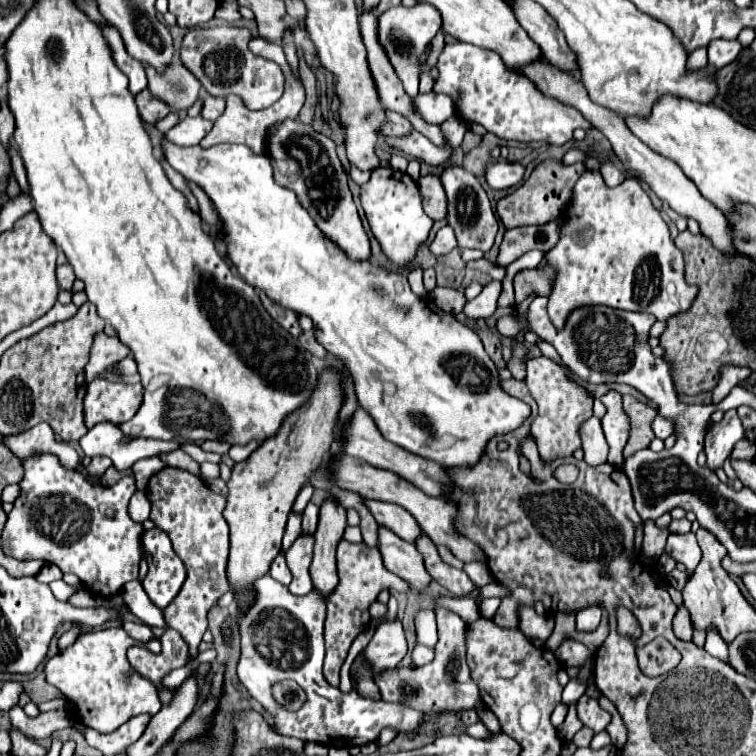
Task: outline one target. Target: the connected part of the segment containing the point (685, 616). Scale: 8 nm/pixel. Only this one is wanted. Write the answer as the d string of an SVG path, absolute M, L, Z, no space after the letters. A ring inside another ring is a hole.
M679 605L679 611L675 613L673 631L679 639L691 641L691 621L689 621L689 611L685 609L685 605Z

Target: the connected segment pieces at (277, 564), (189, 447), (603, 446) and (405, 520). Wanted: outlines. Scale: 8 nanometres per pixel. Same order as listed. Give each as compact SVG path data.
M277 557L275 561L273 561L273 565L271 565L271 577L273 579L277 579L279 583L283 583L283 585L287 585L289 581L287 581L287 563L285 563L285 557Z
M183 443L181 450L189 454L199 464L203 462L212 462L219 464L222 462L222 455L213 452L204 452L200 446L193 443Z
M591 417L587 419L583 425L581 425L581 439L583 439L583 453L585 453L585 461L589 465L601 465L607 461L607 441L603 437L603 431L601 431L601 421L597 417Z
M365 499L363 503L381 527L391 529L395 535L399 535L401 539L411 541L411 543L415 541L415 537L419 537L419 533L421 533L419 525L415 525L415 519L403 507L399 507L395 503L373 501L373 499Z

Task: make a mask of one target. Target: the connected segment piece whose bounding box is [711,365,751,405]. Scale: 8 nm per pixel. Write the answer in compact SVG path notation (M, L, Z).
M723 365L723 369L719 369L719 383L717 387L711 391L713 395L713 405L721 403L729 391L739 385L743 379L747 379L751 375L749 367L739 367L739 365Z

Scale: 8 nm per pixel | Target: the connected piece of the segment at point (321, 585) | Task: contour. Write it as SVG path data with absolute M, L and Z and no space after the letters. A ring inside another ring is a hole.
M333 499L321 505L319 525L315 531L315 555L311 563L311 581L313 591L317 591L323 599L327 599L337 587L337 563L335 549L343 537L347 527L345 509Z

